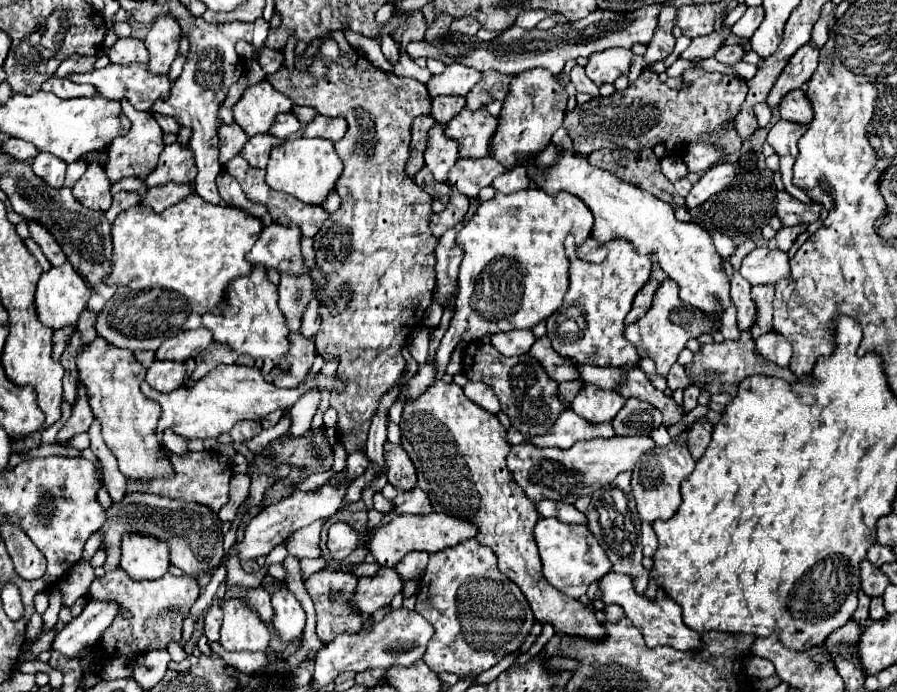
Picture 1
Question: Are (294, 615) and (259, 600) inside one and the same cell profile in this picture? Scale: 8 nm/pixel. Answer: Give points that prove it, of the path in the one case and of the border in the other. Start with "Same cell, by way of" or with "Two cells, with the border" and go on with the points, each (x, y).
Two cells, with the border (263, 587), (270, 594), (271, 604), (274, 610), (274, 618), (272, 624)

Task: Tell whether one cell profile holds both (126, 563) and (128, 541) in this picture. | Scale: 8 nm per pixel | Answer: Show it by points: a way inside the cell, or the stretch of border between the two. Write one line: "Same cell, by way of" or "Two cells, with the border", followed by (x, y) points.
Same cell, by way of (128, 552)

